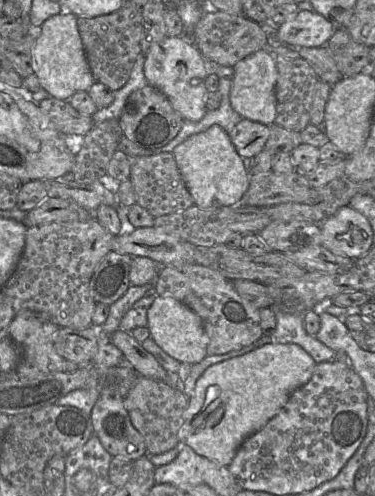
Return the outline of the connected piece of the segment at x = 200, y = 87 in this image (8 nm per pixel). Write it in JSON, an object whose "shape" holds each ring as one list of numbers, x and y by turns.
{"shape":[[165,37,154,44,145,55,144,75,148,85,161,91,184,120,199,121,206,114,205,97,208,90,205,81,208,74,203,56,191,38]]}

